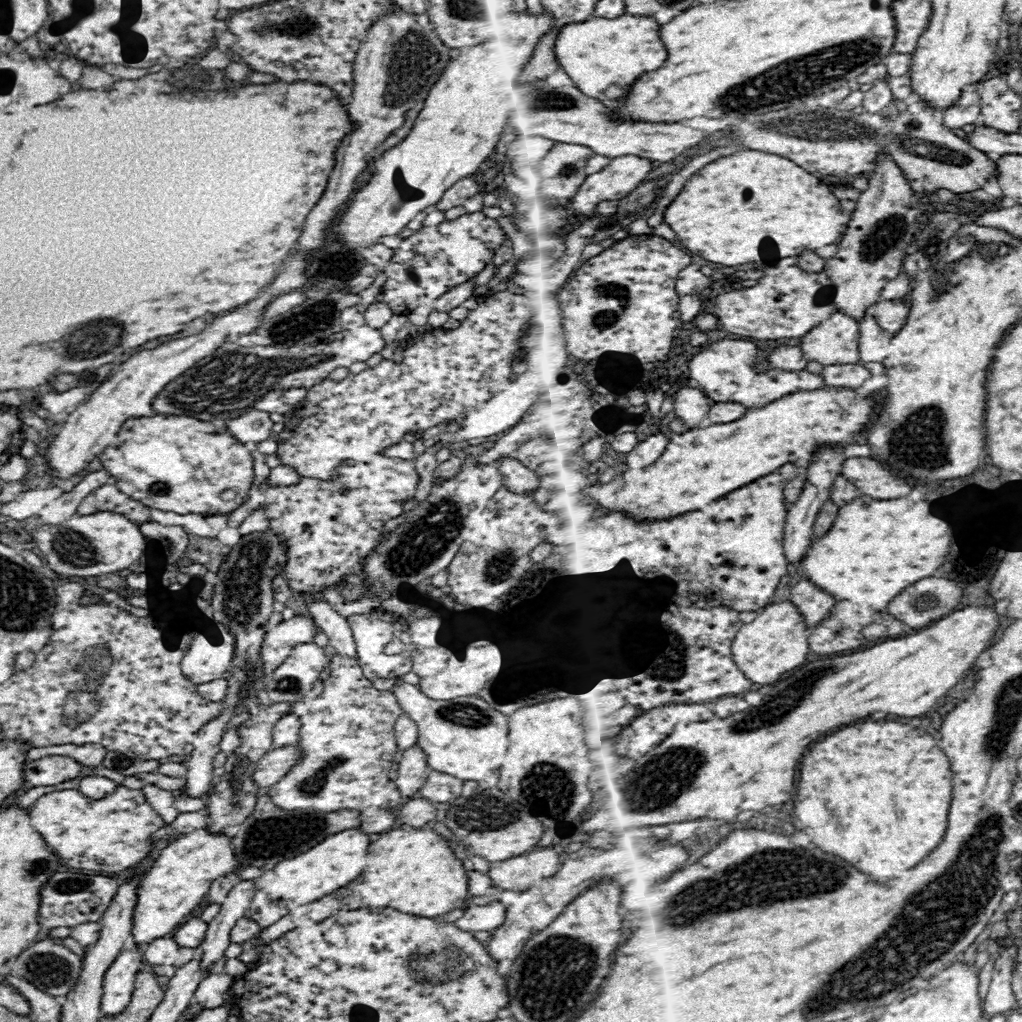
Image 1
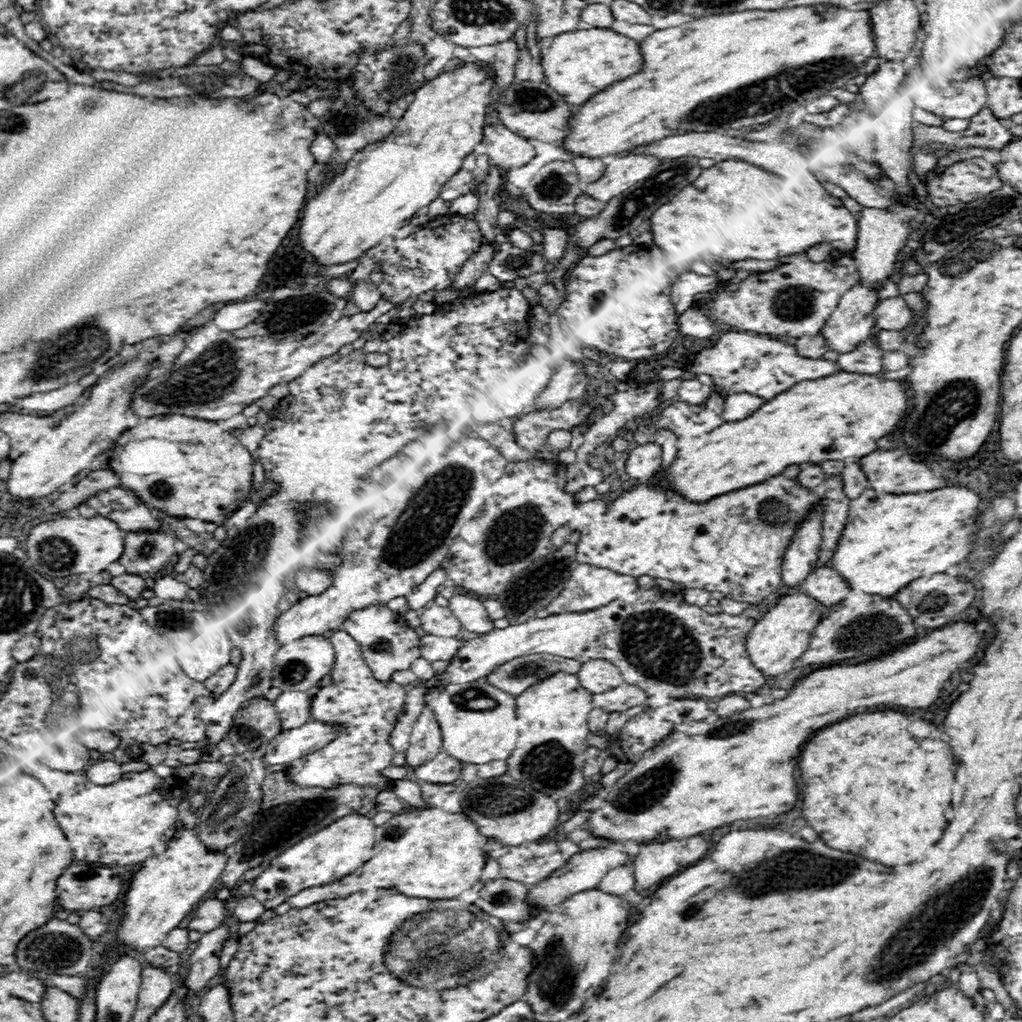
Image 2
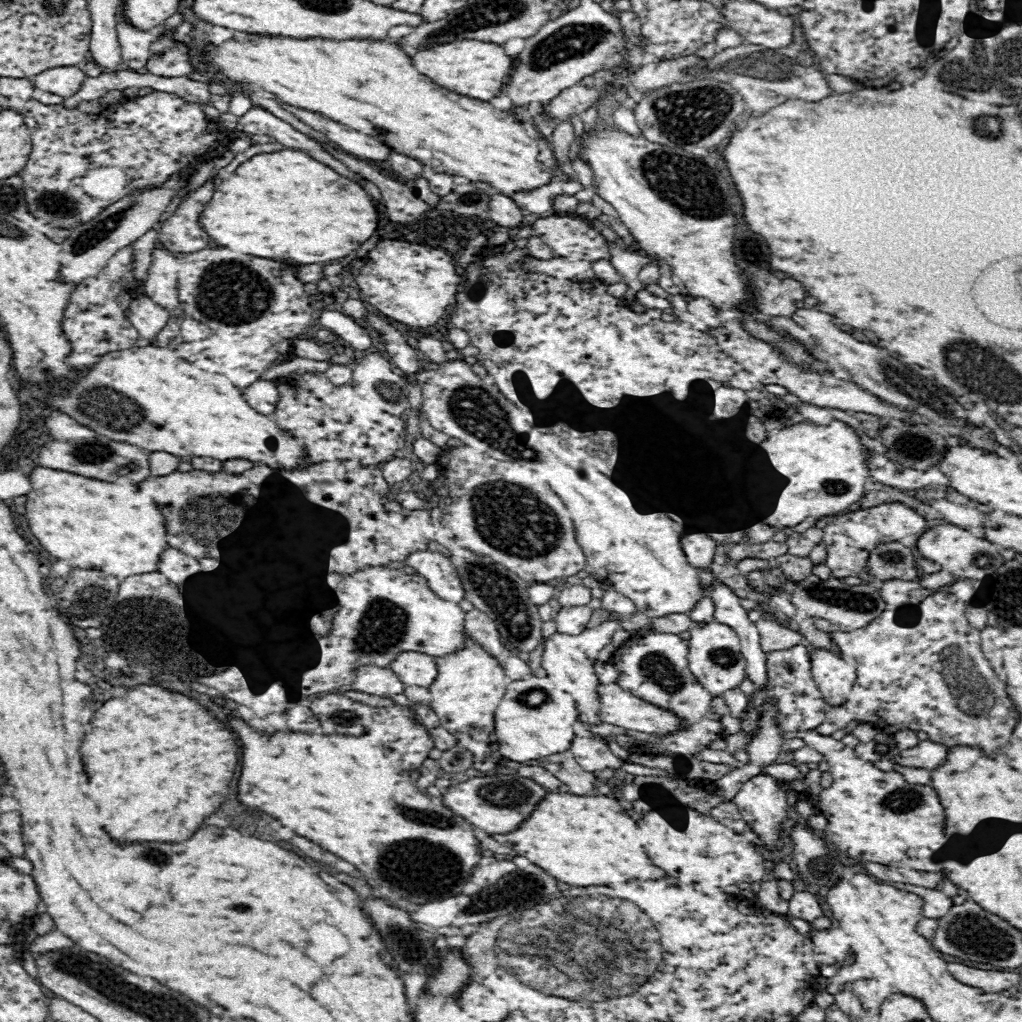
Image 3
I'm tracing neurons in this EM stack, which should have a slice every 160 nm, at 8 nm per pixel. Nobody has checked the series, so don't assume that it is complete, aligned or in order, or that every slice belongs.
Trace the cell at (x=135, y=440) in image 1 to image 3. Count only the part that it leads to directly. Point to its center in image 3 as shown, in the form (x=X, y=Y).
(x=807, y=471)

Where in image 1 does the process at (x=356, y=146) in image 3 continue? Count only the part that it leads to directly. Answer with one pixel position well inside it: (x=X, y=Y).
(x=619, y=179)

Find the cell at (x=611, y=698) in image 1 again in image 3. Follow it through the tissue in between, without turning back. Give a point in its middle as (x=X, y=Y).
(x=380, y=682)

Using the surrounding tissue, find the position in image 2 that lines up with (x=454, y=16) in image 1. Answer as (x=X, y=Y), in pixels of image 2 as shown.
(x=447, y=15)

